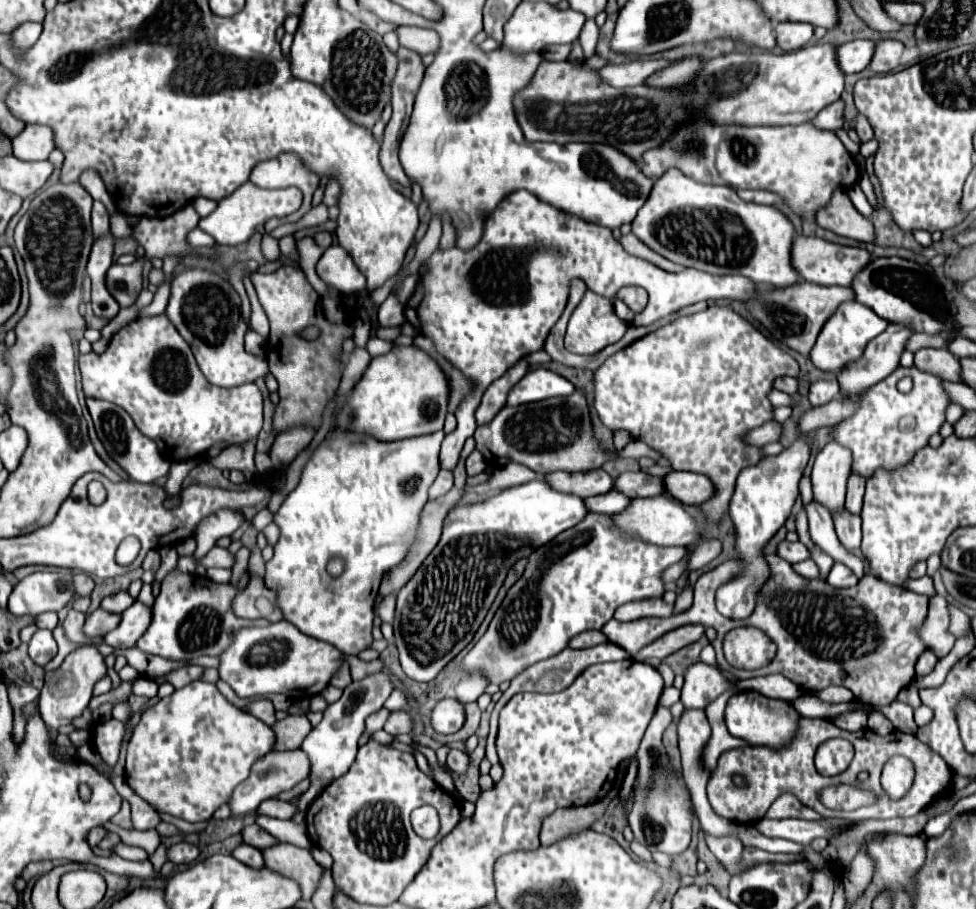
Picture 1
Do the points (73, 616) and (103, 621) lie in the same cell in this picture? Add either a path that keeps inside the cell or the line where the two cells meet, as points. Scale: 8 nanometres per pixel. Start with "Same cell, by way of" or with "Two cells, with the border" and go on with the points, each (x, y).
Two cells, with the border (87, 614), (85, 623), (82, 627), (84, 635), (86, 635), (86, 637), (89, 638), (104, 637)

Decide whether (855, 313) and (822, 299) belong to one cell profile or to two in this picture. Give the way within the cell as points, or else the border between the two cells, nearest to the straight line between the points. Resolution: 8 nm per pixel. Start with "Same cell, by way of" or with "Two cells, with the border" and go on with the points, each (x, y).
Two cells, with the border (810, 356), (810, 351), (813, 349), (818, 335), (827, 323), (827, 320), (835, 314), (837, 308), (841, 307), (841, 304), (855, 301)

